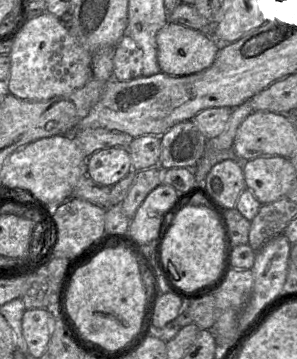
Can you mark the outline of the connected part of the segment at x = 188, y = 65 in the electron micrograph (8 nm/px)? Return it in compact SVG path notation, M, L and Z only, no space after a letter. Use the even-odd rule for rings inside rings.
M168 21L157 33L160 70L171 76L186 76L209 68L221 44L203 32Z

